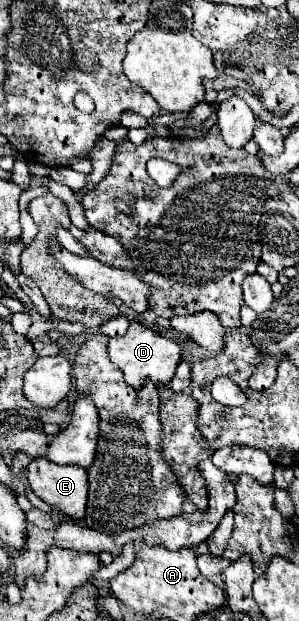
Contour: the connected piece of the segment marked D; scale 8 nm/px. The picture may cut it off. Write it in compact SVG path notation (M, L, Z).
M130 323L130 329L124 337L108 341L108 357L124 373L124 381L138 391L146 381L152 381L156 385L170 383L176 365L180 363L180 347L176 341L162 337L156 331L142 327L140 323Z

